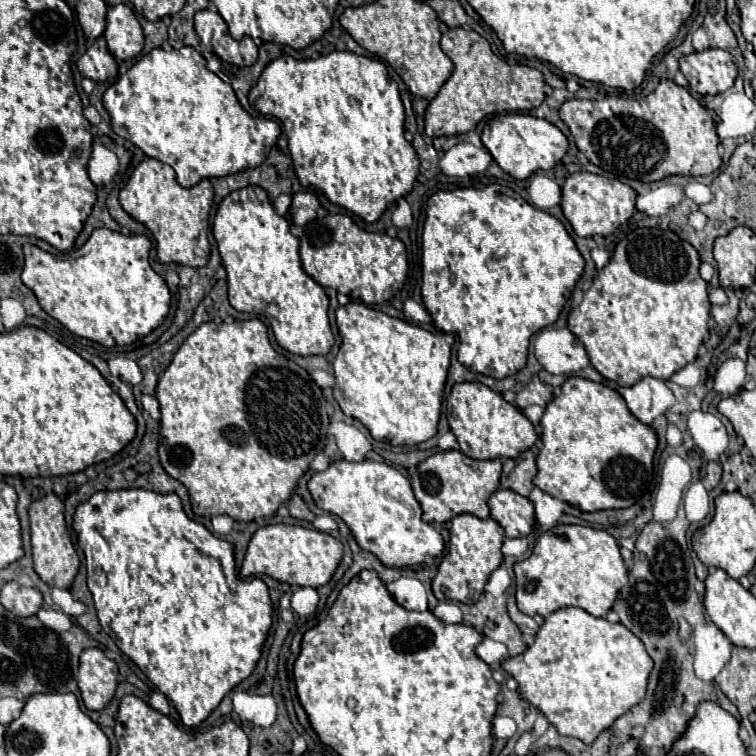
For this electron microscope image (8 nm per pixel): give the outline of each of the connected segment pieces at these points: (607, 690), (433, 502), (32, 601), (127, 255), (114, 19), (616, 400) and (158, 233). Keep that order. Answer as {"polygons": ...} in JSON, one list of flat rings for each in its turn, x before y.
{"polygons":[[[569,606,549,614,535,636,535,644,529,646,523,654,507,658,501,668,519,682,521,696,537,706,559,730,559,734,573,736,585,744,591,744,599,732,607,730,619,716,629,712,631,706,645,698,653,660,645,652,643,642,623,624,613,624,605,618,591,616,583,608]],[[459,450,439,452,417,466,417,474,411,478,415,498,423,508,425,522,447,522,457,514,469,512,477,518,489,518,489,496,499,488,501,460,473,460]],[[7,582,1,590,1,604,15,616,33,616,43,604,43,596,37,588,25,588,19,582]],[[97,228,93,230,91,238,85,242,83,248,71,250,63,256,49,254,33,244,25,244,23,252,25,268,21,280,27,288,35,292,41,308,63,326,67,326,73,334,99,342,101,346,131,344,161,326,169,312,171,294,165,280,149,264,151,240,147,236,123,236,109,228]],[[117,4,109,8,105,38,109,52,119,60,135,58,143,50,143,30,129,6]],[[569,378,561,386,561,394,555,396,551,404,547,404,539,426,543,448,537,456,539,474,533,478,533,484,549,496,577,506,583,512,619,510,639,502,647,492,647,486,651,486,657,434,651,426,641,424,629,412,623,396,617,390,585,378]],[[145,158,129,178,127,186,119,192,119,202,123,210,137,222,145,224,157,240,157,260,163,264,185,264,185,266,205,266,209,262,209,212,213,204,213,186,209,180,201,180,197,186,183,188,175,180,171,166]]]}

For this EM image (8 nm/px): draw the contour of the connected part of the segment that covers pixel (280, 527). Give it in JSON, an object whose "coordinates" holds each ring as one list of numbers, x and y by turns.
{"coordinates":[[273,524,263,526,253,534,241,566,241,576,267,574,279,582,319,588,331,580,341,558,343,544,331,534,293,524]]}

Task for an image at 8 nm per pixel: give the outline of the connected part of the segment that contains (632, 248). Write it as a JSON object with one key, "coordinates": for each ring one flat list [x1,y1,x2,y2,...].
{"coordinates":[[637,228,635,232,627,234,619,244,617,250,611,256,611,262,601,268,589,288,583,294,583,301,574,308,568,317,568,329,585,344,585,350,589,354,589,360,593,364,593,368,607,380,617,382,619,386,633,386,637,380,651,376,651,378,661,378,661,380,669,380,677,370,681,370,685,364,693,362,699,354,699,348,703,344,703,336,709,332,709,312,711,312,711,302,709,302,709,294,707,294,707,282,699,276,699,254,697,250,687,242,681,240,673,230,659,230,659,228]]}

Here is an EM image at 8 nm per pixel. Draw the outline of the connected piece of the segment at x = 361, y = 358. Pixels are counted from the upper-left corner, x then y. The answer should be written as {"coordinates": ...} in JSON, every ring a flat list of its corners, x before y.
{"coordinates":[[349,302,337,310,337,328,341,334,341,348,333,362,335,388,333,396,341,410,357,418,373,436,373,440,387,440,393,446,421,444,437,434,437,424,443,404,443,388,451,360,453,334,429,332,417,324,401,318,391,318,361,302]]}

